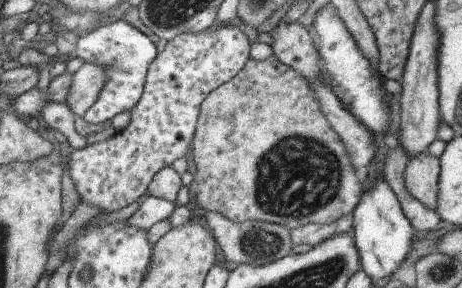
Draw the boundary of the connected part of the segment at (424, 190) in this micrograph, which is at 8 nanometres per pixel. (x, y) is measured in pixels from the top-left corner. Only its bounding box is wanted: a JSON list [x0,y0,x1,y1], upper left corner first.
[404,152,440,212]

